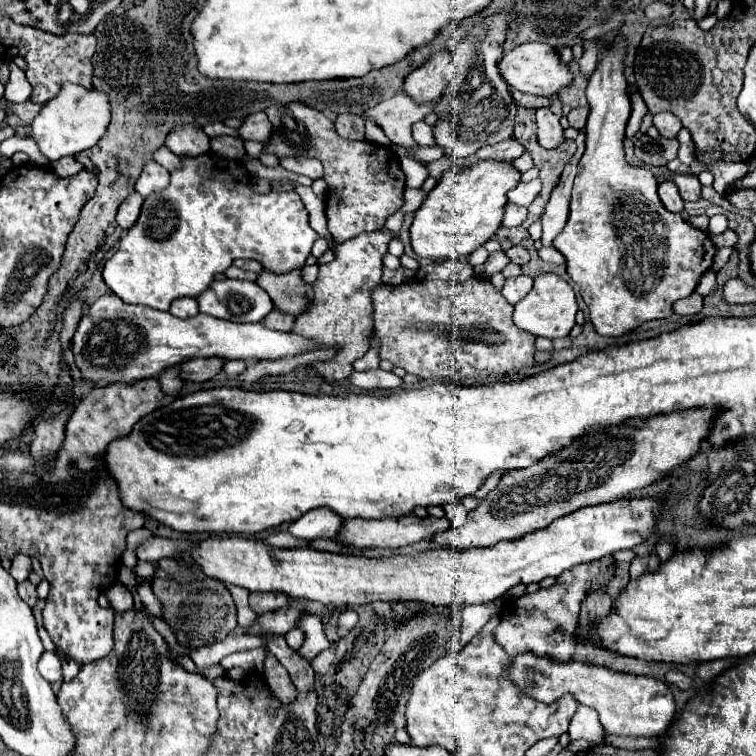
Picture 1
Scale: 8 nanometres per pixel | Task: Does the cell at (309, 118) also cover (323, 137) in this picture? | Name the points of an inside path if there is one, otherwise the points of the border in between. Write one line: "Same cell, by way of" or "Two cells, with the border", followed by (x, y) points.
Same cell, by way of (315, 127)

